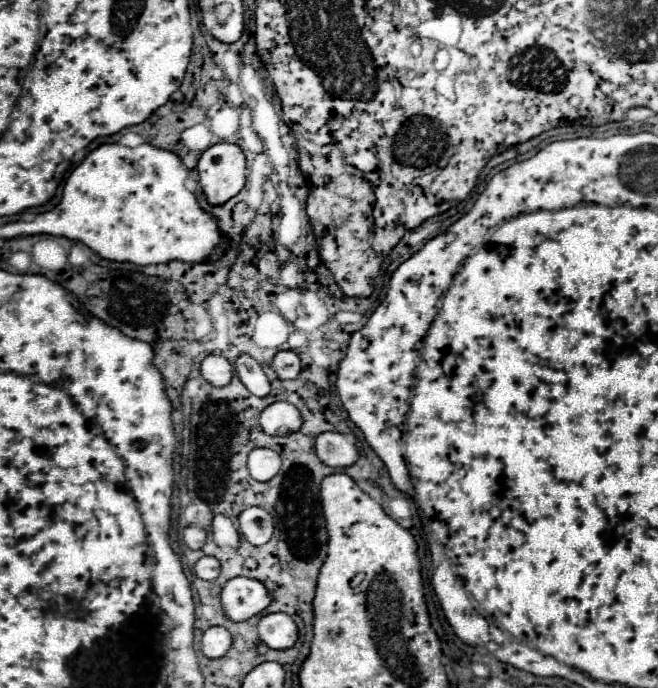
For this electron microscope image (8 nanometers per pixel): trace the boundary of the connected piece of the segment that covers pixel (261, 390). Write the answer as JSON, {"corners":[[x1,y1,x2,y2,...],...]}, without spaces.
{"corners":[[240,355,234,363,234,369,236,369,236,375,240,377,240,381,244,383,244,387,252,393,252,395,258,395,258,397,264,397,270,393,270,381,268,377,264,375,262,367,250,357,250,355]]}

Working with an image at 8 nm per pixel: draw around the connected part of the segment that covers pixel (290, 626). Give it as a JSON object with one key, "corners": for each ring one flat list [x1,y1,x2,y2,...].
{"corners":[[268,613,258,623,258,635,270,649,290,649,298,639,298,629,290,615]]}

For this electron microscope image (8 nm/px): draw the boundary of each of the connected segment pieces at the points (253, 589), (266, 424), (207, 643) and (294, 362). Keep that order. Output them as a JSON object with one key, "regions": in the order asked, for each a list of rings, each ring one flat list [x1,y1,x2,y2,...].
{"regions":[[[234,577,222,587,220,599,222,599,222,609,228,619,246,621,252,615,264,611,270,605,272,595,256,579]],[[272,403,260,413,260,427,268,435,288,435,302,425,300,411,290,403]],[[210,627,200,639,200,651,208,659,218,659,228,653,232,645,232,637,224,627]],[[278,351,272,359,272,369,278,379,296,379,300,373,300,359,294,351]]]}

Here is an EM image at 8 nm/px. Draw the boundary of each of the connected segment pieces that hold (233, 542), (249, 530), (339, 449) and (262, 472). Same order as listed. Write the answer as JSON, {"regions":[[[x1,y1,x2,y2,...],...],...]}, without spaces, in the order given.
{"regions":[[[216,515,212,519,212,537,214,541,224,547,224,545,230,545,230,547,238,547,238,533,236,533,236,527,234,523,224,517,224,515]],[[248,507,240,513,238,517,238,525,240,525,240,533,244,535,244,539,252,545,264,545,266,541,270,541,272,531,274,531,274,521,270,525,272,517,268,511,264,511,262,507]],[[326,431,316,437,316,455,328,467,348,467,358,459,356,447,346,435,336,431]],[[254,449,248,455,248,471,256,481,270,481,280,471,280,455,272,449]]]}

